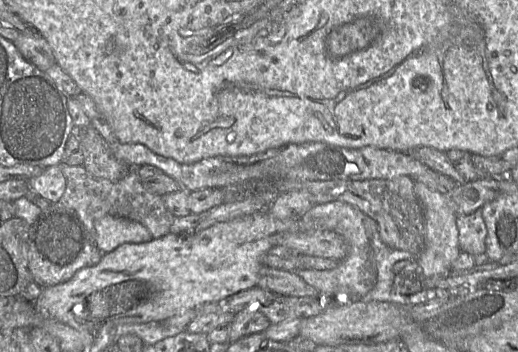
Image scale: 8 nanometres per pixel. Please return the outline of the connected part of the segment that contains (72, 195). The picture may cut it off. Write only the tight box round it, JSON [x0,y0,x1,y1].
[59,163,175,242]

